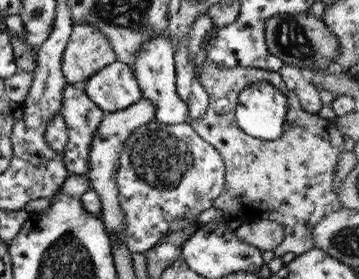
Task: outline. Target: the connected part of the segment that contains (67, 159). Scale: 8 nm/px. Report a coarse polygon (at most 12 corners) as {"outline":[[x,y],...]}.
{"outline":[[82,86],[64,88],[63,163],[88,175],[90,144],[106,113]]}

